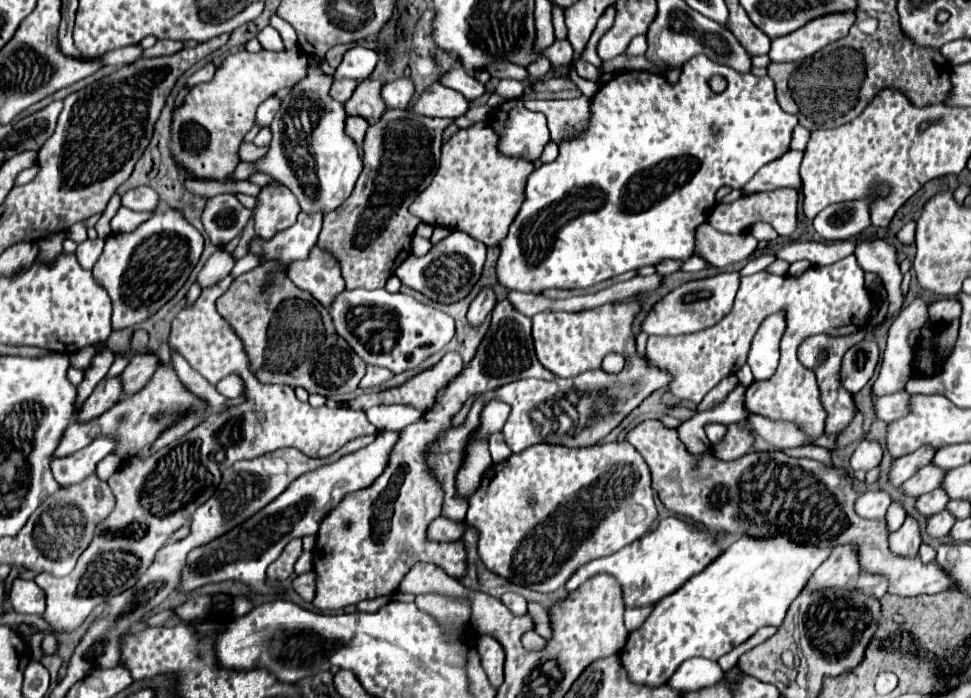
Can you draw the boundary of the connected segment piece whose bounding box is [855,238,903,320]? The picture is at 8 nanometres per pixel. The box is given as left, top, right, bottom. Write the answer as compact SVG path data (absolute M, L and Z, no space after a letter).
M875 238L871 242L861 242L855 248L855 258L859 262L859 266L863 270L871 270L877 272L883 278L887 296L889 296L889 310L885 320L893 318L899 314L901 306L903 306L903 296L901 296L901 272L899 272L899 264L895 258L895 248L889 246L885 240Z

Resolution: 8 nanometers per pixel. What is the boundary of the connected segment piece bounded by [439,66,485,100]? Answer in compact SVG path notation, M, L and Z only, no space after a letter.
M461 66L449 68L449 70L439 78L439 82L441 82L443 86L447 86L447 88L453 88L453 90L461 92L467 100L475 100L475 98L479 98L479 96L485 94L485 86L479 84L479 82L475 80L475 76L469 74L469 72L465 72Z

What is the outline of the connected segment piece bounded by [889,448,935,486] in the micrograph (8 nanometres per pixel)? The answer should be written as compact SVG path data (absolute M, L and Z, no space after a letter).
M919 448L913 454L901 456L897 460L893 460L891 468L889 468L889 484L891 486L901 486L909 476L913 476L921 466L927 466L929 460L933 458L933 448Z

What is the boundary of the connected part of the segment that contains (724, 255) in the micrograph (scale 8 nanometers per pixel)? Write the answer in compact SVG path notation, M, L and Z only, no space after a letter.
M701 224L701 228L695 232L695 250L717 268L749 258L755 248L757 240L751 234L729 236L717 232L709 224Z

